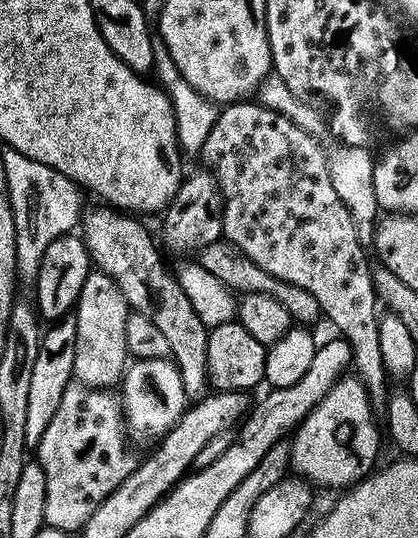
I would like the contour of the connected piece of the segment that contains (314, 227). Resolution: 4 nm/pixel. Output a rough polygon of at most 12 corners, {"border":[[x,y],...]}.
{"border":[[253,99],[199,152],[226,242],[386,405],[373,269],[318,138]]}

